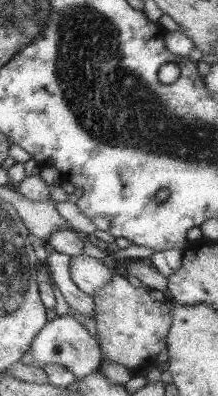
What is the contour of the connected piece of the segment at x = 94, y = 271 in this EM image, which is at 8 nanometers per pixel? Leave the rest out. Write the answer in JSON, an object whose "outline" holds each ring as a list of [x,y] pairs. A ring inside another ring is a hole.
{"outline":[[[77,255],[69,261],[69,272],[72,282],[89,297],[94,290],[102,288],[112,278],[113,270],[110,270],[94,258],[85,255]]]}

